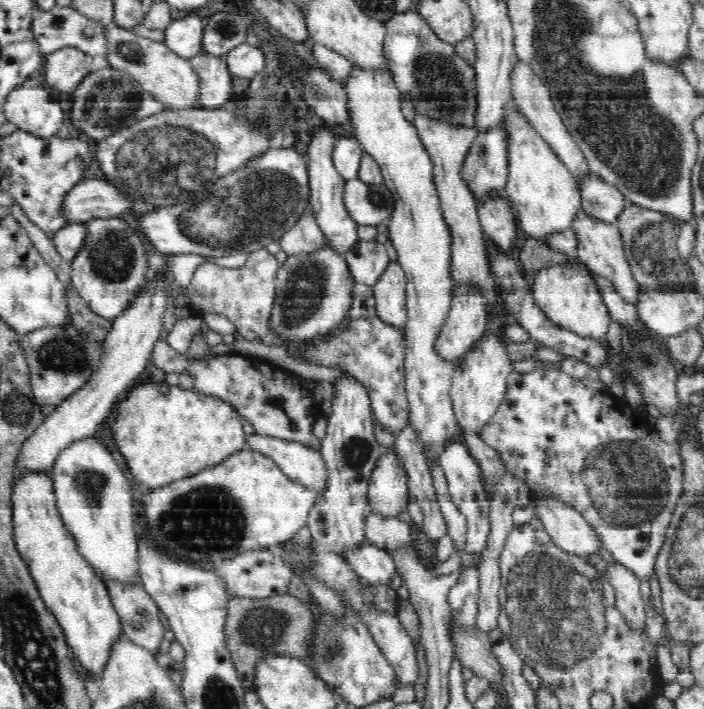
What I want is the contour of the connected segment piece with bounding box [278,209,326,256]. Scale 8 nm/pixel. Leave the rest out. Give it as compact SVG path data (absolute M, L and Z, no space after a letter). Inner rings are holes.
M310 209L303 213L298 222L284 234L279 246L288 256L309 253L326 246L321 228Z

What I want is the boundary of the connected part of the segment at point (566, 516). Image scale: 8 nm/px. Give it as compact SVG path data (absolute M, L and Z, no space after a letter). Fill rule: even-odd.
M538 500L536 518L544 524L544 530L565 553L584 559L589 554L600 554L601 542L594 529L580 513L559 500Z

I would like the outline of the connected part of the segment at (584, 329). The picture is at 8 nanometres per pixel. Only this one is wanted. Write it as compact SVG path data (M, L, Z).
M574 262L556 263L547 269L540 269L531 286L536 306L539 306L552 322L562 328L591 339L599 339L608 332L610 311L607 303L603 301L598 282L592 278L588 267L576 266Z

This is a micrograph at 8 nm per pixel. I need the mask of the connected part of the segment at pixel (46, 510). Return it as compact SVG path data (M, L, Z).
M45 471L17 473L11 501L13 537L42 601L63 628L70 655L75 656L80 666L101 679L109 652L121 636L120 620L105 583L80 554L75 538L63 523L57 509L53 478Z

